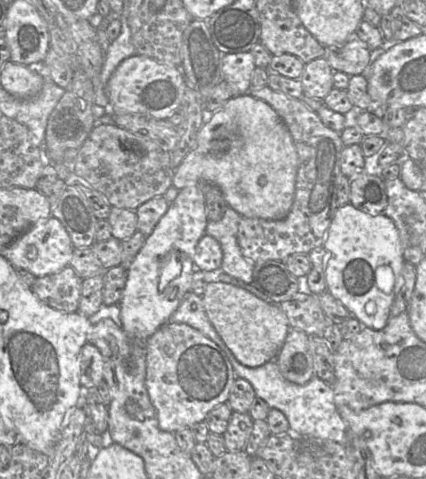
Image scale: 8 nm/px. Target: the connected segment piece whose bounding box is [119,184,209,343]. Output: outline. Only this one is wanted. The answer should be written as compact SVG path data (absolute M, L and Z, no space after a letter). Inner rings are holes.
M200 184L181 189L169 204L152 234L127 266L128 276L123 296L119 302L121 328L133 343L144 343L171 315L189 292L196 268L193 257L196 245L206 234L208 223L205 195Z

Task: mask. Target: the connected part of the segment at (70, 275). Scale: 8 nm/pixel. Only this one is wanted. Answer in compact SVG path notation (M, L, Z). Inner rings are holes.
M67 266L58 273L37 278L31 289L48 306L74 313L79 310L83 280L71 266Z

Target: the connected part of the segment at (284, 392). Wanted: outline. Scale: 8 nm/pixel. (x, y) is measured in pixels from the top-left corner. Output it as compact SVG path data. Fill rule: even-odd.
M271 360L256 369L245 368L246 366L235 365L236 378L247 380L255 395L264 400L270 408L281 411L290 426L293 435L304 438L331 440L343 447L346 443L347 425L338 411L339 398L334 394L331 386L315 375L307 384L297 385L286 380L275 362Z

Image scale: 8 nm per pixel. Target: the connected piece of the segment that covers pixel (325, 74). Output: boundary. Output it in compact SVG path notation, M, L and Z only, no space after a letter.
M322 57L304 65L299 80L303 94L313 99L324 99L333 88L333 69Z

